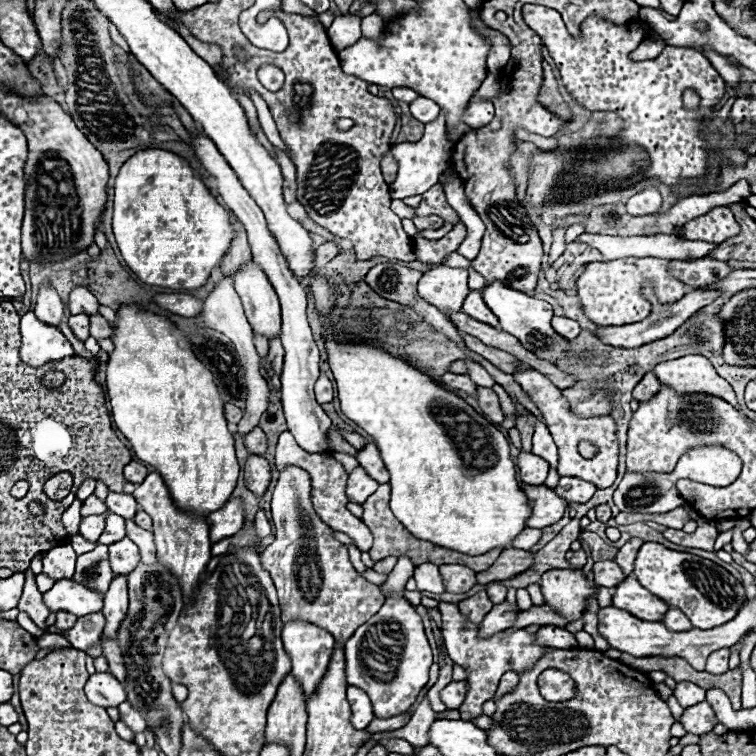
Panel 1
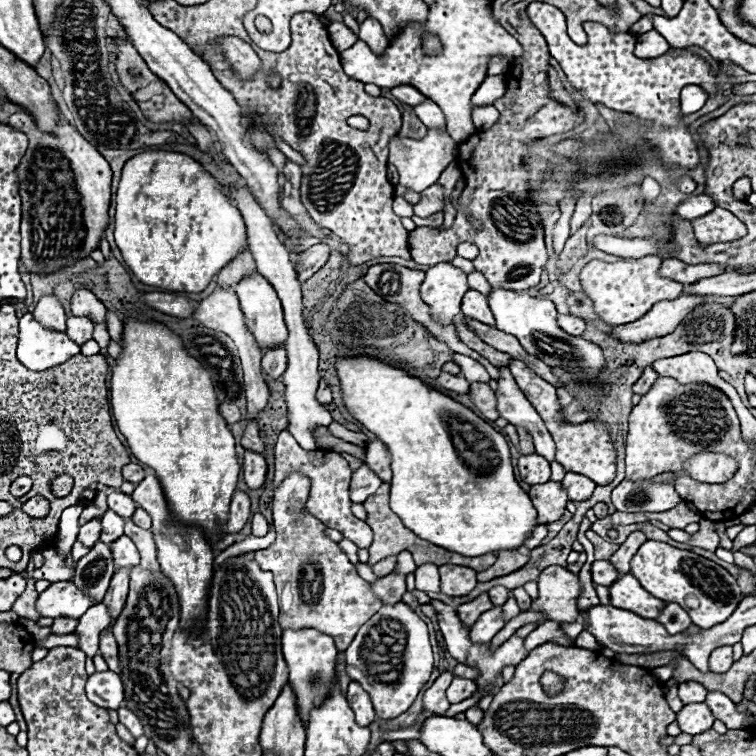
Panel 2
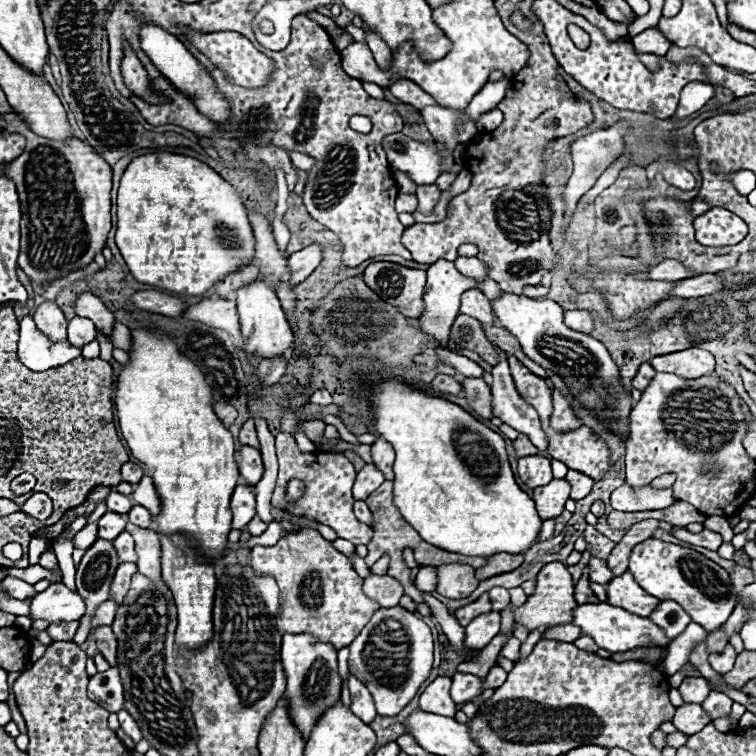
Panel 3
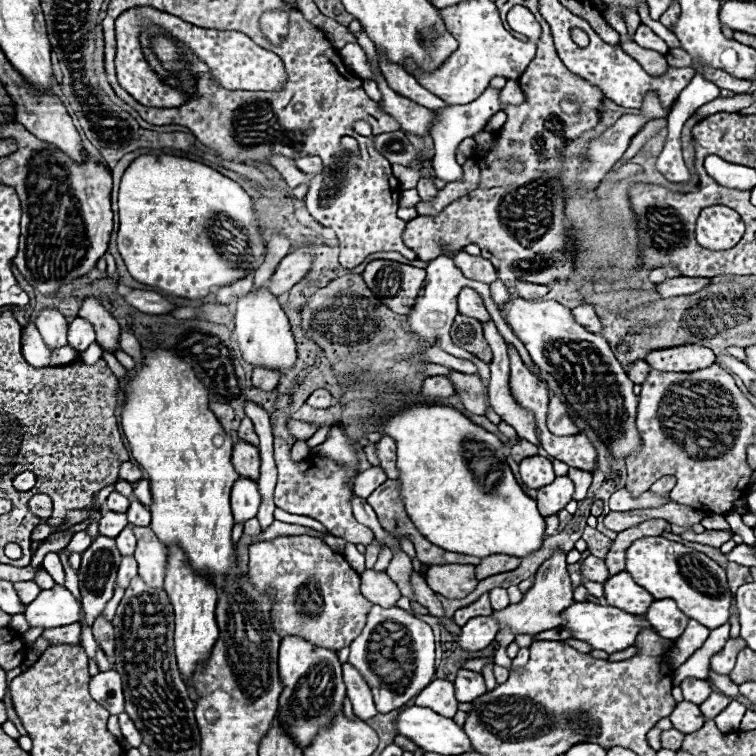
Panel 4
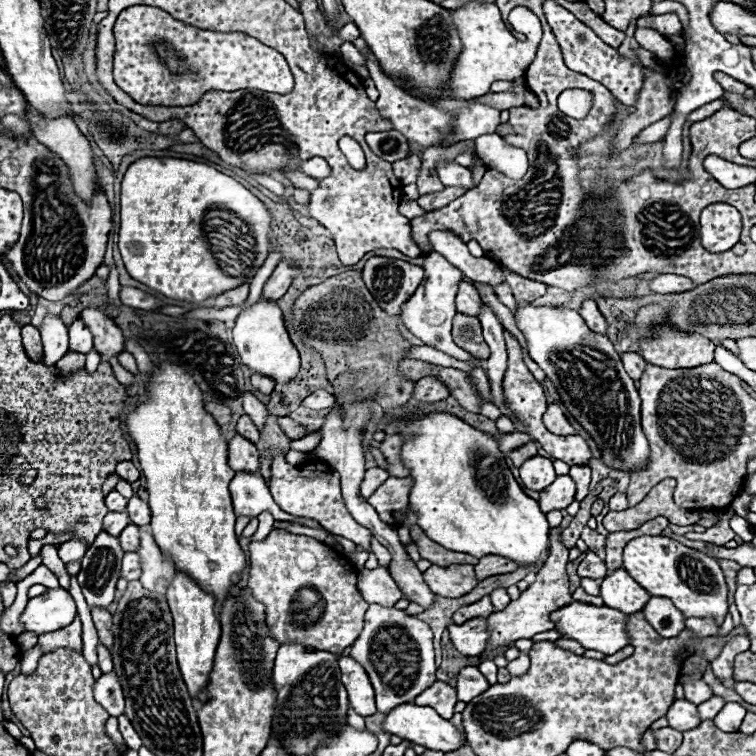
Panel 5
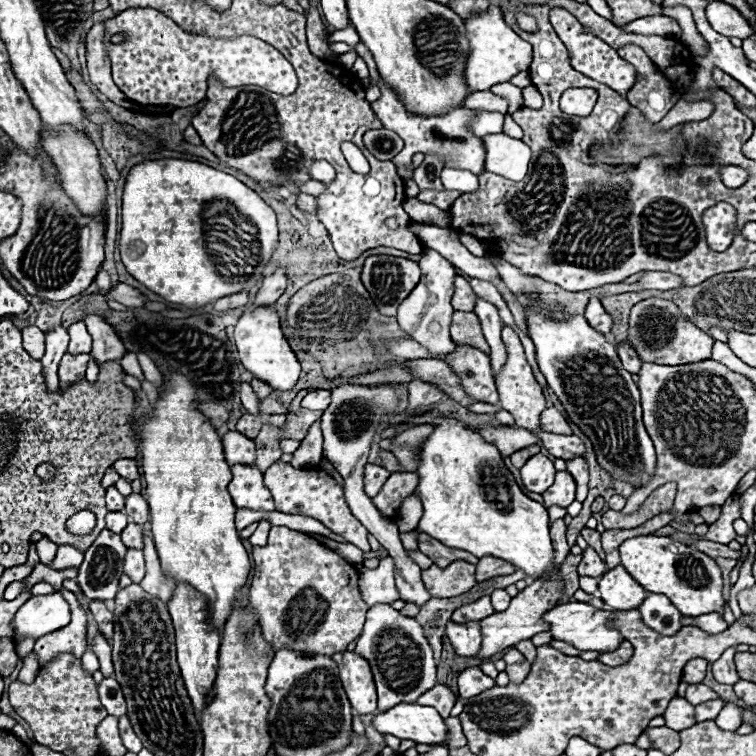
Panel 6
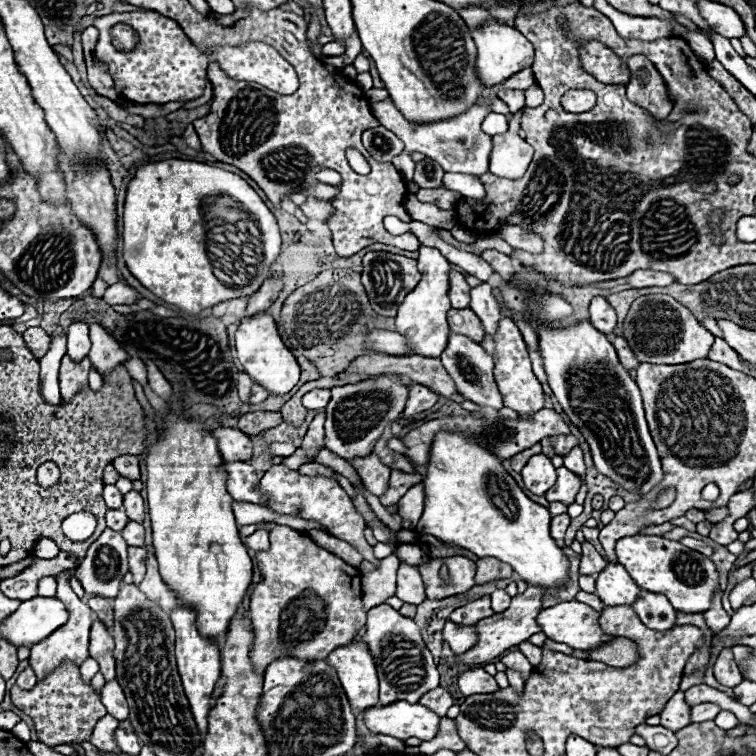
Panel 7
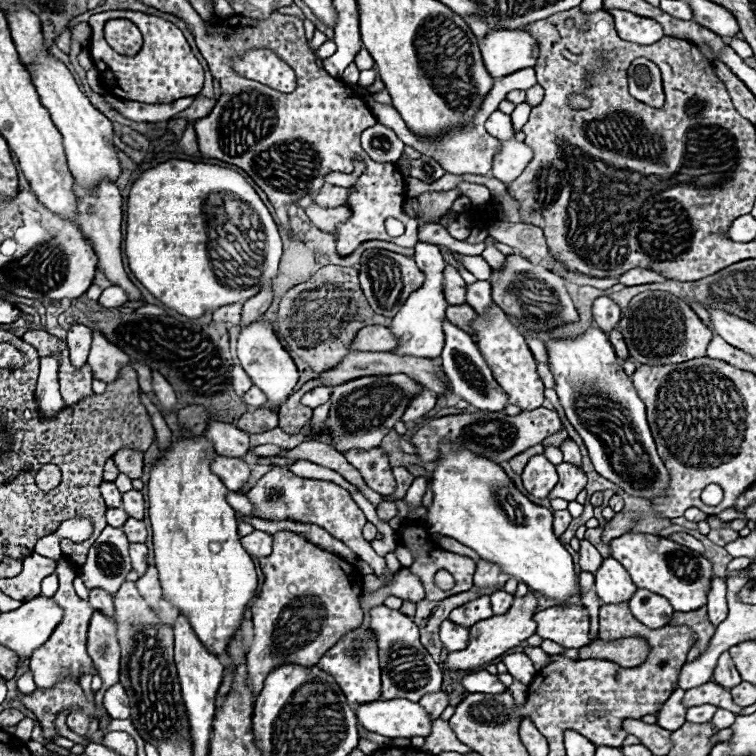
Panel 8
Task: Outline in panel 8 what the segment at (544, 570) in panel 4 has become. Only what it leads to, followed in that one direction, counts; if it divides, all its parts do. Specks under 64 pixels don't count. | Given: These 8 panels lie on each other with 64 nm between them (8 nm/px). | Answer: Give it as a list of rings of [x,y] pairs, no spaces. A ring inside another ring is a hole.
[[[556,510],[554,512],[554,532],[556,532],[556,536],[560,536],[568,528],[570,522],[572,522],[572,516],[570,516],[568,510]],[[528,592],[524,598],[514,598],[510,610],[502,616],[492,616],[486,620],[476,622],[474,626],[470,626],[470,638],[468,638],[468,646],[464,650],[456,650],[456,652],[448,652],[448,668],[458,672],[458,670],[476,670],[488,662],[492,662],[494,658],[498,658],[502,652],[520,646],[524,640],[528,640],[534,632],[536,632],[536,622],[532,620],[534,616],[534,608],[536,608],[536,598],[532,596],[532,592]]]

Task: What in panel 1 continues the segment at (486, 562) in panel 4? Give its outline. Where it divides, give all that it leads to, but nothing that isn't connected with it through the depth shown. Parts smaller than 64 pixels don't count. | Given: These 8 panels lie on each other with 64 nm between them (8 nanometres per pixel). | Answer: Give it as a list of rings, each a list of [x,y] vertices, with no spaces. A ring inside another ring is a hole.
[[[506,548],[498,556],[498,560],[484,572],[478,572],[478,584],[488,584],[494,580],[508,580],[524,570],[528,570],[534,562],[534,554],[518,548]]]

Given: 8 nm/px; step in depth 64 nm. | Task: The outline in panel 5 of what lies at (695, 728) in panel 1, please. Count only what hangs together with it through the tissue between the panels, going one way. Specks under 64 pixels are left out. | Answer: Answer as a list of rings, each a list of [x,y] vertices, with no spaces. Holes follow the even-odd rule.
[[[674,700],[668,714],[666,714],[666,718],[668,718],[670,728],[680,730],[680,732],[692,730],[692,728],[696,728],[700,724],[696,704],[692,704],[688,700]]]

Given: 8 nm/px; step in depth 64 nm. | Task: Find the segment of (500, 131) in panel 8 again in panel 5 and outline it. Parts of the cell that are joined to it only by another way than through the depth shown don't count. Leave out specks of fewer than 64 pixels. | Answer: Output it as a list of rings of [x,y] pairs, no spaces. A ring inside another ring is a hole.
[[[472,104],[468,108],[456,110],[456,140],[478,138],[482,134],[494,134],[500,126],[500,110],[486,104]]]

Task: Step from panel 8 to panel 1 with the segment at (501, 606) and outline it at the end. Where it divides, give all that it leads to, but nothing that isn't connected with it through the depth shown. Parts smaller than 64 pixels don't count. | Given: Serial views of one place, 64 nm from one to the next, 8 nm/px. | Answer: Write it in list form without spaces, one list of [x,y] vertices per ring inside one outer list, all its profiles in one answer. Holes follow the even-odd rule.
[[[492,584],[486,592],[494,604],[500,604],[506,600],[506,586],[502,586],[502,584]]]

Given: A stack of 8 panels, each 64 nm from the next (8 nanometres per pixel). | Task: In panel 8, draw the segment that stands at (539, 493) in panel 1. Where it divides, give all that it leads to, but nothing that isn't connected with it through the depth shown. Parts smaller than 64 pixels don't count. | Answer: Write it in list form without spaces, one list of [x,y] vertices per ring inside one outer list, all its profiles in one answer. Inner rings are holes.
[[[568,462],[558,464],[556,470],[558,470],[558,476],[560,476],[560,482],[556,484],[556,488],[552,488],[550,498],[564,498],[564,500],[572,502],[578,496],[578,492],[584,490],[588,478],[586,478],[582,468],[568,464]]]

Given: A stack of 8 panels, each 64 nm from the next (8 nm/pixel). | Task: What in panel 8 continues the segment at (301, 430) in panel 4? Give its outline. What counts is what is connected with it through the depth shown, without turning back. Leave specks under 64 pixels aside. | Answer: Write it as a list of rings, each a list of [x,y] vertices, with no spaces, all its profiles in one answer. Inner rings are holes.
[[[266,408],[246,412],[238,420],[238,428],[248,432],[248,434],[260,434],[260,432],[272,430],[276,426],[278,426],[278,414],[272,410],[266,410]]]

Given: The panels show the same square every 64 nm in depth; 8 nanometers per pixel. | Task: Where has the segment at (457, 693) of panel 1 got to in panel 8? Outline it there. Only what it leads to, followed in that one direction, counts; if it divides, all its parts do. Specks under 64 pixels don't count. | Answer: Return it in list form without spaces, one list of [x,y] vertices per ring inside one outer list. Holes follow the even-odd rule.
[[[478,670],[474,674],[468,674],[464,680],[462,680],[464,688],[468,692],[480,692],[480,694],[502,694],[506,692],[508,688],[498,680],[498,676],[494,674],[488,674],[486,670]]]

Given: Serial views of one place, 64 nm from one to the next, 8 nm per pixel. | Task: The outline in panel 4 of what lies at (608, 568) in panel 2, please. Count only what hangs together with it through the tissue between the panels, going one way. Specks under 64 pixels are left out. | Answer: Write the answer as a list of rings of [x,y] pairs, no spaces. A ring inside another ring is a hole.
[[[592,554],[582,562],[580,574],[582,574],[584,580],[596,580],[596,582],[606,582],[610,578],[604,560],[600,560],[600,558],[592,556]]]

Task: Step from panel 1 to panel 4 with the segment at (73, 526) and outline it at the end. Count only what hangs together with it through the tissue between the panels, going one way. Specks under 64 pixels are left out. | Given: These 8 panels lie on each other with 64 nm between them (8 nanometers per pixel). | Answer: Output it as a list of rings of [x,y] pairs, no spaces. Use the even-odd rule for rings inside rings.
[[[58,552],[58,556],[60,556],[60,560],[62,560],[62,564],[64,564],[64,572],[66,572],[66,588],[80,600],[80,590],[78,590],[78,580],[76,580],[76,572],[70,568],[70,564],[68,564],[68,556],[64,556],[64,552]]]

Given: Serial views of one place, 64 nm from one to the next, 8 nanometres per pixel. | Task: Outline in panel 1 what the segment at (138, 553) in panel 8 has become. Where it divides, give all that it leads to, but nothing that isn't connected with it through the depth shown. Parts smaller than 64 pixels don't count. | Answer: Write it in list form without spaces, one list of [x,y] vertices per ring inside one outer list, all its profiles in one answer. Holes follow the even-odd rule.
[[[116,576],[110,584],[110,590],[104,594],[104,616],[106,616],[106,626],[104,626],[104,634],[102,636],[110,636],[114,638],[120,622],[124,620],[128,610],[128,582],[126,576]]]

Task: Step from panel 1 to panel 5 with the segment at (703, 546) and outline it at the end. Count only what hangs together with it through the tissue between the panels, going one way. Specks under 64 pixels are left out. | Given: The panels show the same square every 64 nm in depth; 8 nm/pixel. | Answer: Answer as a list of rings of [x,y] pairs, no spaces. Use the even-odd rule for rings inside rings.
[[[732,506],[724,508],[724,512],[718,512],[718,522],[712,526],[712,528],[706,528],[706,532],[702,534],[696,534],[696,532],[690,532],[686,534],[686,538],[690,540],[702,540],[702,542],[710,542],[710,544],[716,544],[716,546],[724,546],[726,542],[734,540],[734,532],[730,528],[730,518],[734,516],[736,512],[732,510]]]

